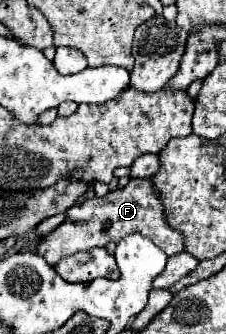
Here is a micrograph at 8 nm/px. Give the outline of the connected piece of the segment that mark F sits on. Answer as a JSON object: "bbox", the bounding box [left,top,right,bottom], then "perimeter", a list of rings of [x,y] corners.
{"bbox":[37,178,183,266],"perimeter":[[[135,178],[125,188],[109,192],[103,198],[99,198],[99,196],[87,198],[87,200],[75,204],[73,208],[69,208],[65,216],[67,216],[65,222],[51,234],[43,236],[37,246],[39,256],[43,256],[47,260],[47,264],[51,264],[51,266],[55,266],[61,258],[65,258],[69,254],[89,250],[95,246],[107,246],[107,242],[111,242],[111,240],[119,242],[121,238],[125,238],[127,234],[133,234],[133,232],[141,232],[143,236],[151,238],[167,256],[183,252],[183,236],[165,224],[163,204],[159,202],[159,198],[153,192],[151,178]]]}

